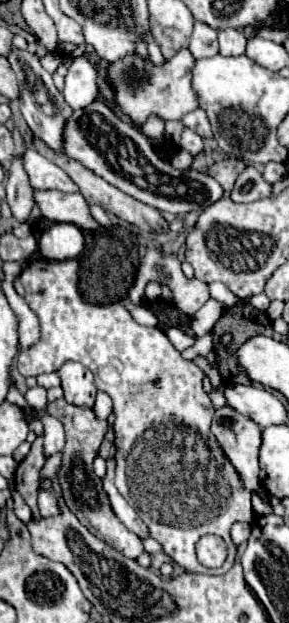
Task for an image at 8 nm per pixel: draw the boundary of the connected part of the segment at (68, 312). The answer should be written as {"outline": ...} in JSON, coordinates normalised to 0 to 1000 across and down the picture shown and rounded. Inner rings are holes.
{"outline":[[[121,416],[80,438],[73,454],[87,461],[80,480],[114,496],[142,518],[135,547],[59,570],[59,592],[80,605],[183,599],[225,579],[273,579],[308,589],[329,602],[336,624],[363,628],[391,640],[398,663],[398,740],[405,740],[405,769],[398,778],[439,807],[481,823],[495,839],[516,846],[516,859],[557,875],[564,888],[592,894],[606,907],[640,917],[709,920],[709,923],[772,923],[806,910],[820,875],[799,868],[796,849],[813,836],[875,833],[869,791],[841,782],[820,756],[779,734],[772,721],[751,714],[744,701],[723,698],[730,669],[744,663],[730,640],[702,628],[702,592],[668,579],[626,573],[599,557],[578,538],[543,525],[495,525],[460,515],[446,499],[419,486],[391,490],[315,490],[287,483],[273,461],[273,422],[266,416],[232,419],[170,419]],[[744,856],[772,862],[792,875],[792,894],[772,910],[723,913],[702,910],[675,894],[675,872],[689,862]]]}

